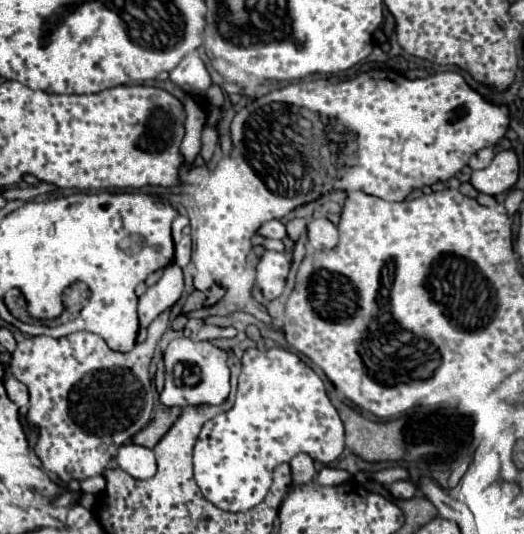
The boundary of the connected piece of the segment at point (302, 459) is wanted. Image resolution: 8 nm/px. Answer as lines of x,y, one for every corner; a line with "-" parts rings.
297,454
291,462
291,474
293,474
293,484
301,486
301,484
307,484
315,478
315,462
309,454

